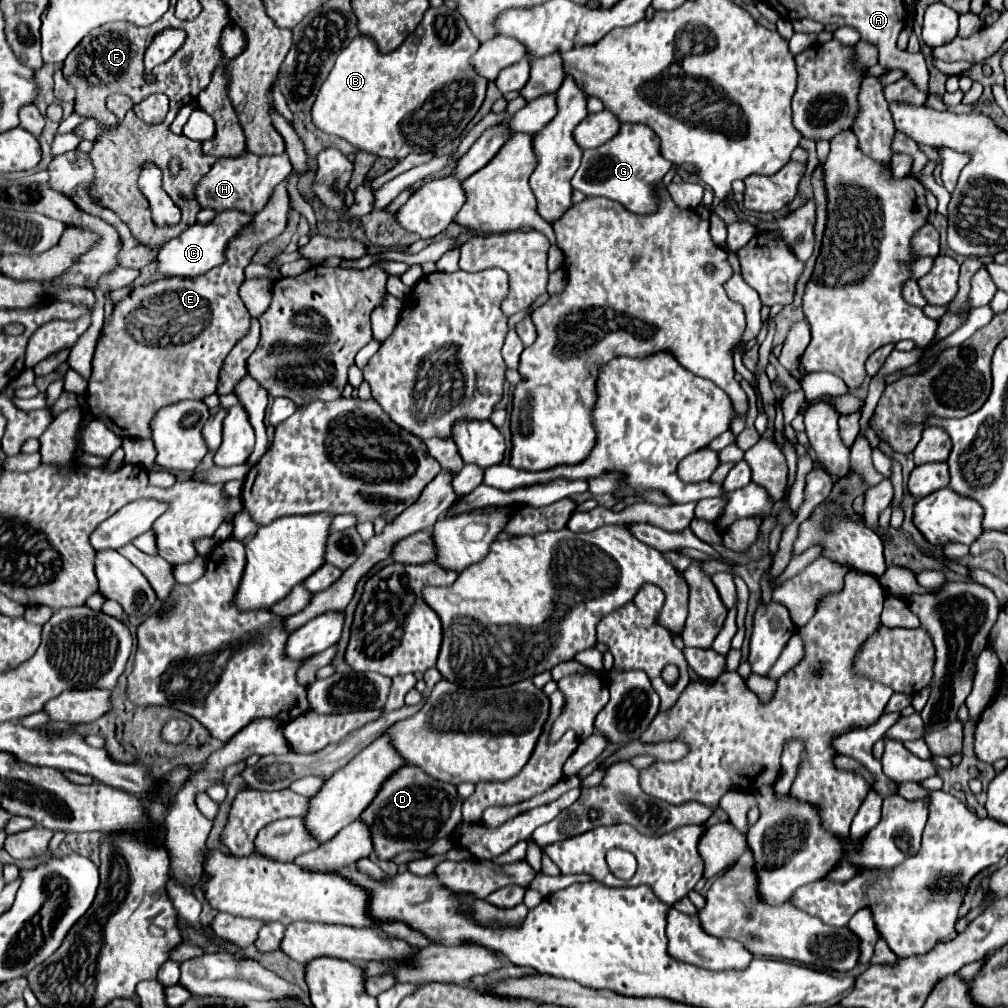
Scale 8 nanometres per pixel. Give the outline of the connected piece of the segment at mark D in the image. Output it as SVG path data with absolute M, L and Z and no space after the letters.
M401 766L373 798L373 804L361 814L361 822L369 826L375 854L379 860L393 860L407 850L427 850L435 840L453 834L453 828L461 824L461 798L453 784L445 784L429 778L415 766Z

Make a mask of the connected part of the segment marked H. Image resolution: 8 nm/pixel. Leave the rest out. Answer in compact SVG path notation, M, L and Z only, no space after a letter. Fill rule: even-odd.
M243 154L237 158L219 158L213 168L199 180L195 188L195 196L201 208L215 210L217 214L225 210L239 210L249 212L255 216L259 210L265 208L273 188L283 182L293 172L287 154L279 156L257 156L257 154Z

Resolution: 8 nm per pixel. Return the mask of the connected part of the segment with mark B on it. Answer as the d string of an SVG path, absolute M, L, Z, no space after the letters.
M447 6L429 8L415 32L411 32L407 40L389 54L379 54L371 38L357 36L337 56L335 66L321 84L317 100L311 108L313 124L321 128L321 132L339 136L357 150L379 158L403 160L411 152L427 152L435 148L443 140L443 136L451 132L461 134L461 130L471 122L471 114L477 114L477 110L481 108L487 82L485 78L475 74L469 64L469 58L477 52L479 44L481 42L467 28L461 14Z

